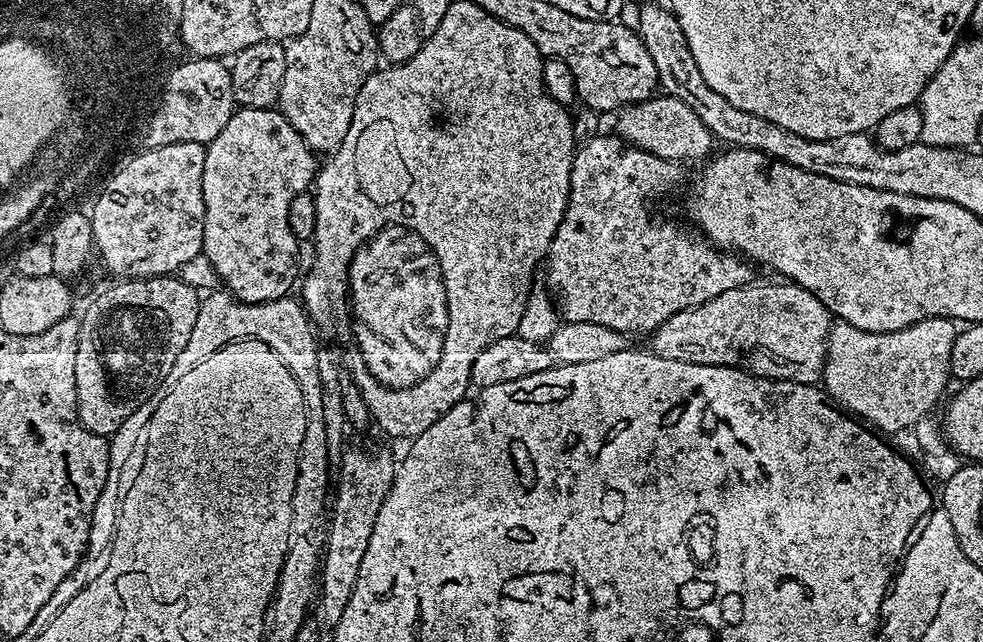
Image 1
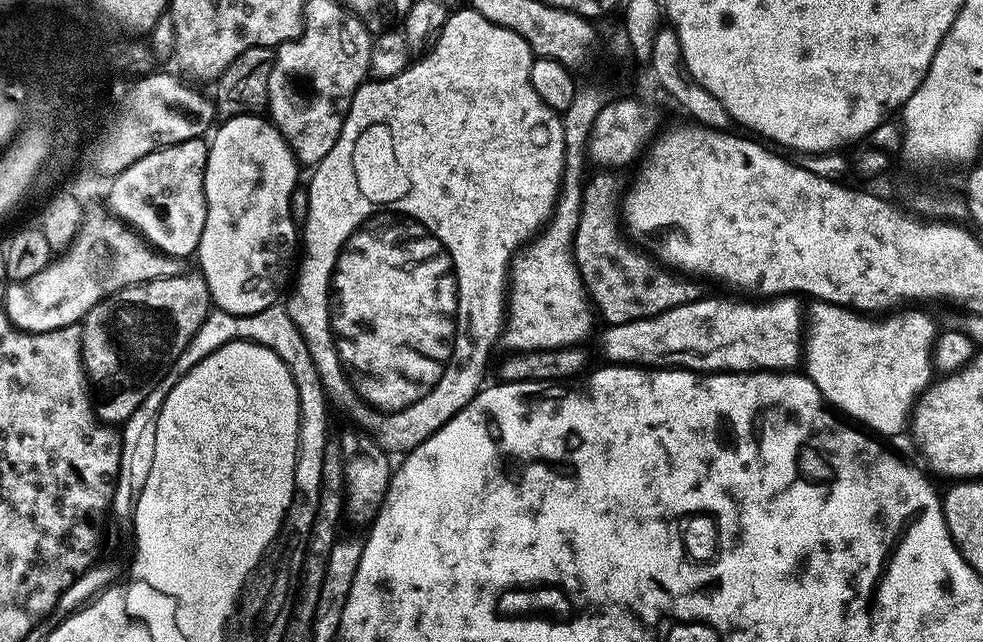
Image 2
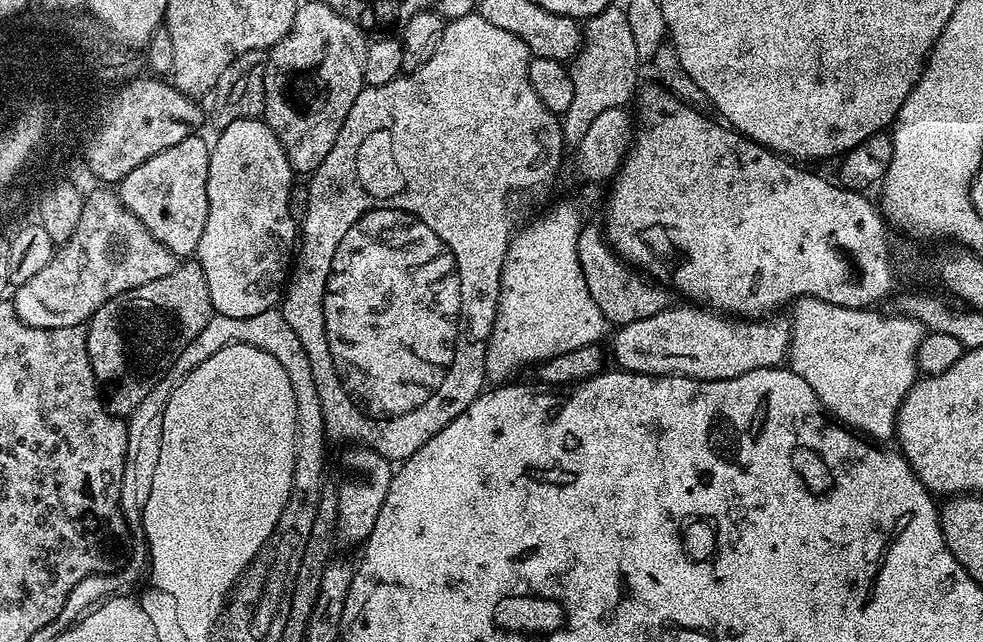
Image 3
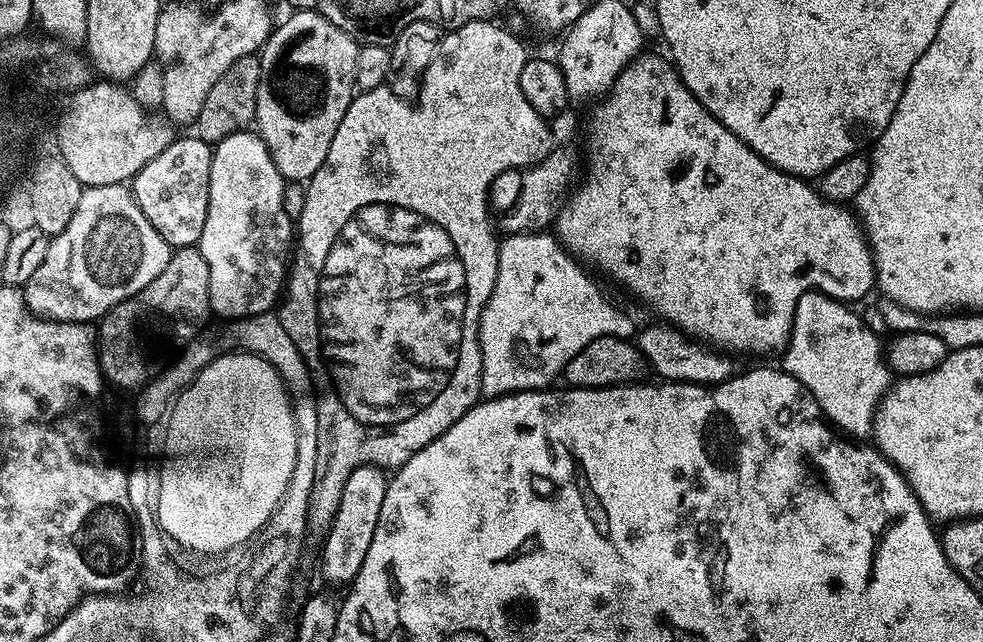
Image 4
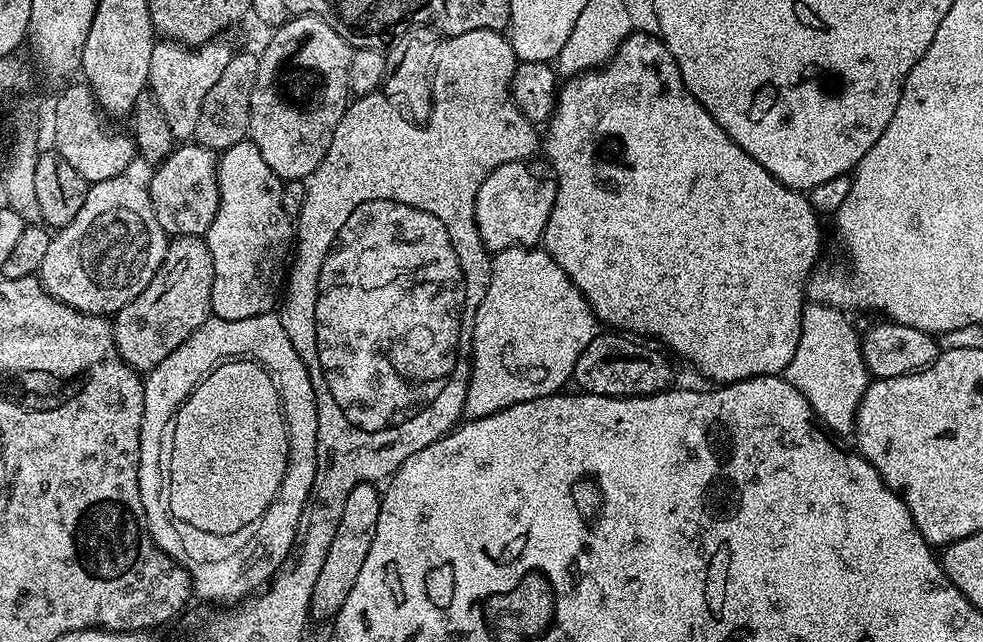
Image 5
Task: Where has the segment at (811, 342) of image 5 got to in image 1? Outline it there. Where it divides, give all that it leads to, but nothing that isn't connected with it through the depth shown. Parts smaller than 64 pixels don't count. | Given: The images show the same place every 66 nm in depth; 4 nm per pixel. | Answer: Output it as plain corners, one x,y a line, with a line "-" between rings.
942,316
886,332
859,330
853,324
837,321
828,336
823,387
835,403
875,429
909,431
931,413
950,381
957,335
957,323

